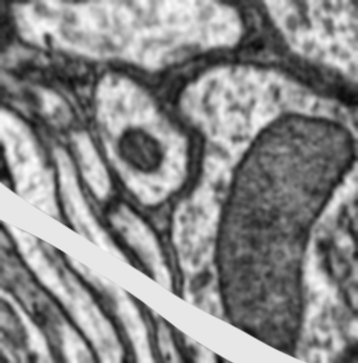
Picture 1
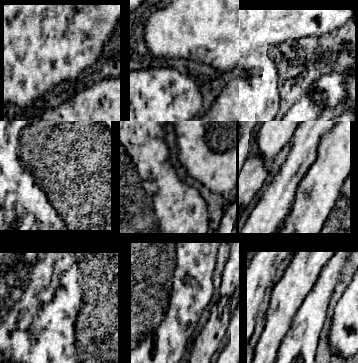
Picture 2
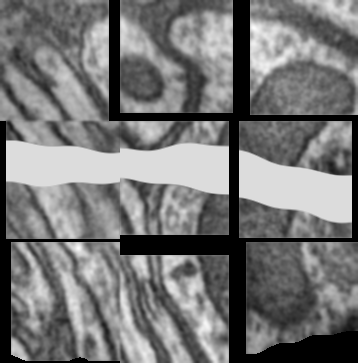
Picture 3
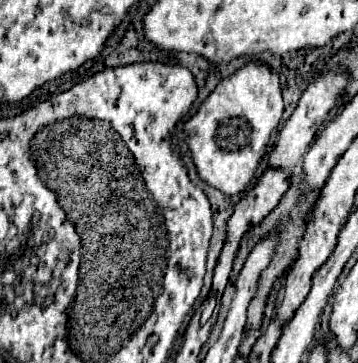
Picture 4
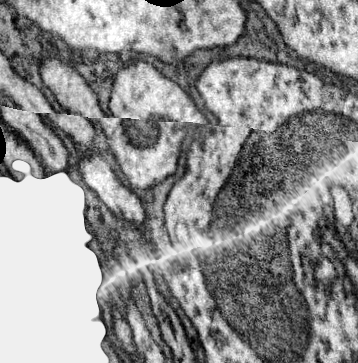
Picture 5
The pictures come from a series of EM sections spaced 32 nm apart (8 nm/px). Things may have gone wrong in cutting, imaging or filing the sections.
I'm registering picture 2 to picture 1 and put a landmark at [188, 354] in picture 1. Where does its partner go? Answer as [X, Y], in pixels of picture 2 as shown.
[192, 330]

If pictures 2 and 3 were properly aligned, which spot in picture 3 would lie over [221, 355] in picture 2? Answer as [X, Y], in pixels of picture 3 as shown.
[147, 336]

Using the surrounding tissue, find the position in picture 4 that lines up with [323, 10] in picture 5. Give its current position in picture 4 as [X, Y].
[70, 19]

